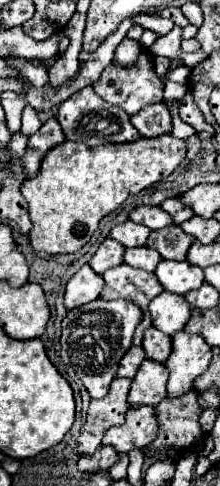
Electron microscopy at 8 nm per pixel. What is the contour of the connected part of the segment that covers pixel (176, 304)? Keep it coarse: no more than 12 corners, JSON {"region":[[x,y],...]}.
{"region":[[179,294],[151,300],[153,326],[173,336],[183,330],[191,306]]}

